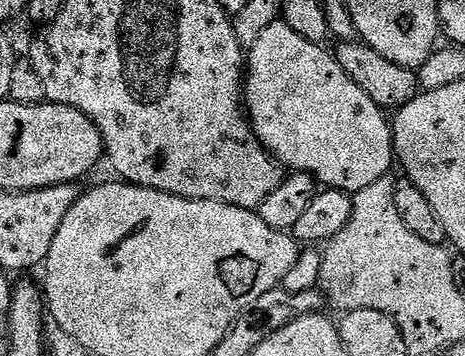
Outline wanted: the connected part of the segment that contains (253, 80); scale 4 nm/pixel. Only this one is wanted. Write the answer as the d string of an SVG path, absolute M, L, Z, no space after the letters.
M283 20L270 24L270 28L266 28L262 36L258 36L258 44L254 44L247 51L242 101L252 130L258 136L260 143L267 148L268 153L280 163L281 167L292 172L312 175L321 187L329 190L344 190L354 195L369 184L374 184L374 180L385 177L391 171L388 169L394 166L394 147L389 115L378 104L374 104L374 100L370 100L370 96L362 92L362 88L358 88L358 84L354 84L354 80L346 76L346 72L342 72L342 64L338 64L336 55L331 49L328 50L310 40L302 40L302 36L298 36L298 32L294 32L294 28L290 28Z

